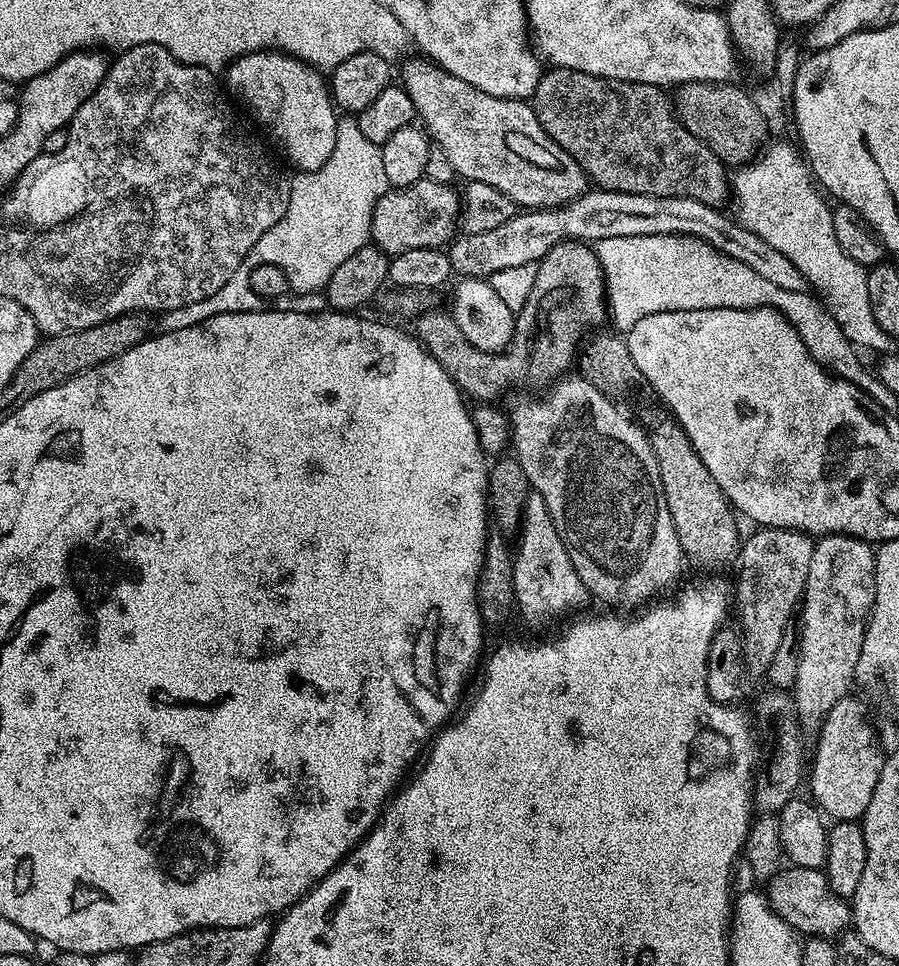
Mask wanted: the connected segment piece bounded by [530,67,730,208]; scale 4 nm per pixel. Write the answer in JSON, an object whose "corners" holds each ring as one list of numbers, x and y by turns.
{"corners":[[553,67,548,71,541,75,535,94,530,97,531,106,542,130,578,162,597,189,662,198,694,198,694,202,706,202,711,208,720,208,723,200,729,199,729,169,713,154,710,146,686,130,676,115,673,101,664,97,663,87,582,74,573,68]]}

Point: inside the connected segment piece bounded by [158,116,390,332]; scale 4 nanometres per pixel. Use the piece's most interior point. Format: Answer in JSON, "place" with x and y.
{"place":[329,217]}

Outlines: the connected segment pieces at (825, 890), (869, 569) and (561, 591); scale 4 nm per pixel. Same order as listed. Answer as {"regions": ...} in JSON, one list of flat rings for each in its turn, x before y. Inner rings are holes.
{"regions":[[[792,866,789,869,789,872,780,870,766,884,766,897,773,912,808,938,836,938,847,933,852,924,852,909,845,897,834,894,827,875,818,868]],[[830,535,813,545,800,608,798,677,792,687,794,713,804,727,817,729,834,705,851,693,875,597,876,555,867,541]],[[529,491,519,540,520,549,515,549,512,562,519,615,521,612,532,624,548,624,567,612,579,613,590,597,582,578,578,578,578,570,574,570,574,562,570,562,570,554,566,554,566,546,550,518,550,510,546,510,546,502,542,502,542,494]]]}

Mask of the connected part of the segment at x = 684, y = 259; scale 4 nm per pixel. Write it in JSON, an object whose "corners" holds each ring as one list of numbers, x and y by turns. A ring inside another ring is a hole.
{"corners":[[693,236,602,238,595,241,594,251,604,271,606,312,620,334,627,334,634,322,646,318,646,314,715,308,746,310,761,303,756,288,772,288,772,283,754,274,750,266,742,266,742,262],[736,276,745,276,745,285]]}

